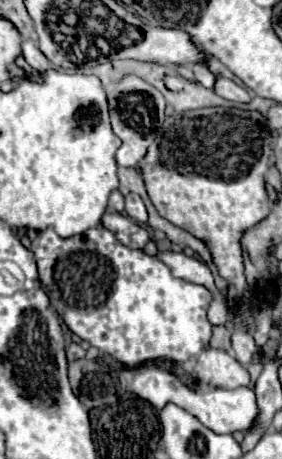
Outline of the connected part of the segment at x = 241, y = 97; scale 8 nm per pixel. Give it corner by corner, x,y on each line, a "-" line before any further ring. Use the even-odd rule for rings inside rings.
218,77
218,79
216,79
216,85
214,85
214,91
216,91
220,97
224,97
224,99
228,99
228,101
234,101
234,103
250,103
250,101
252,101
252,97
248,95
248,91
242,89
242,87
238,87
238,85
236,85
234,81
230,81
230,79

